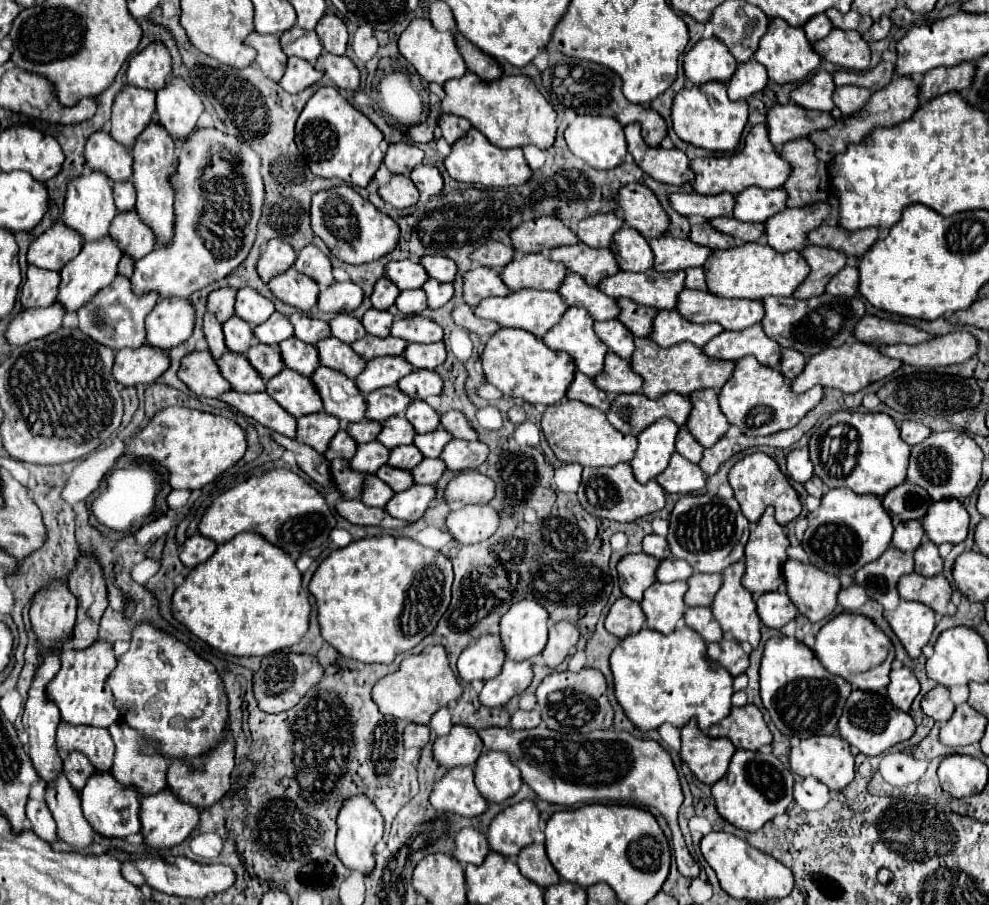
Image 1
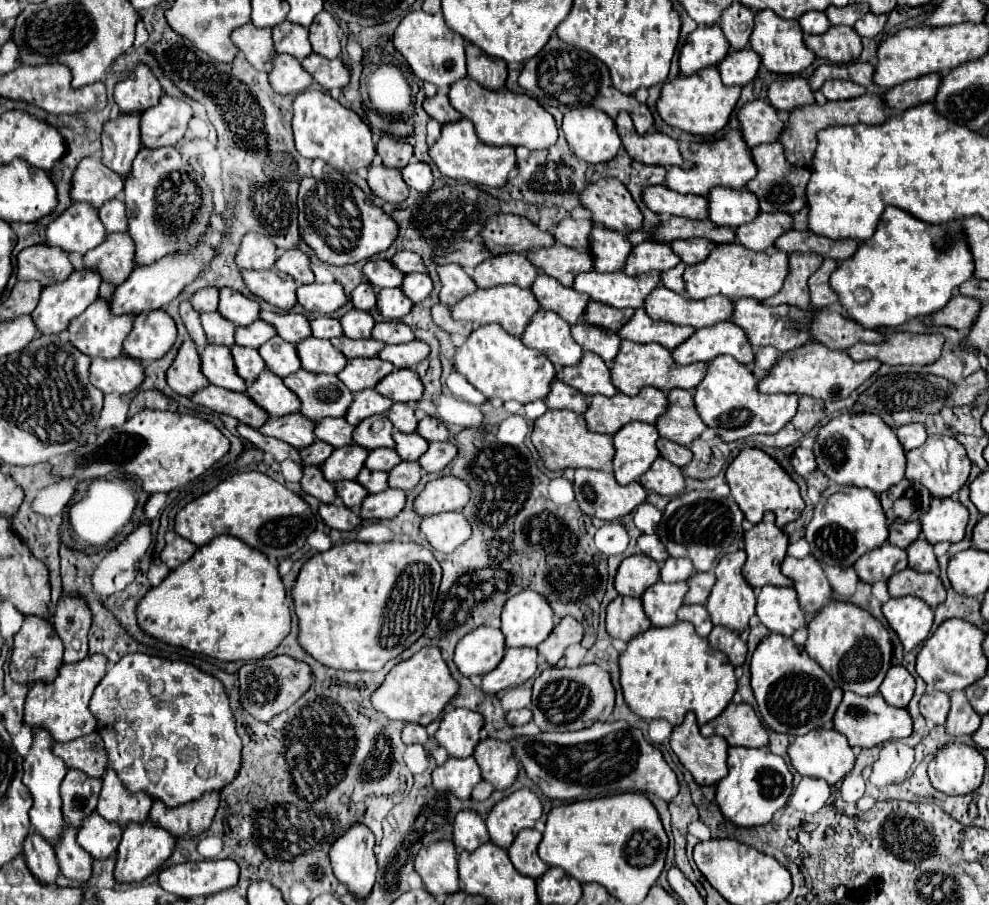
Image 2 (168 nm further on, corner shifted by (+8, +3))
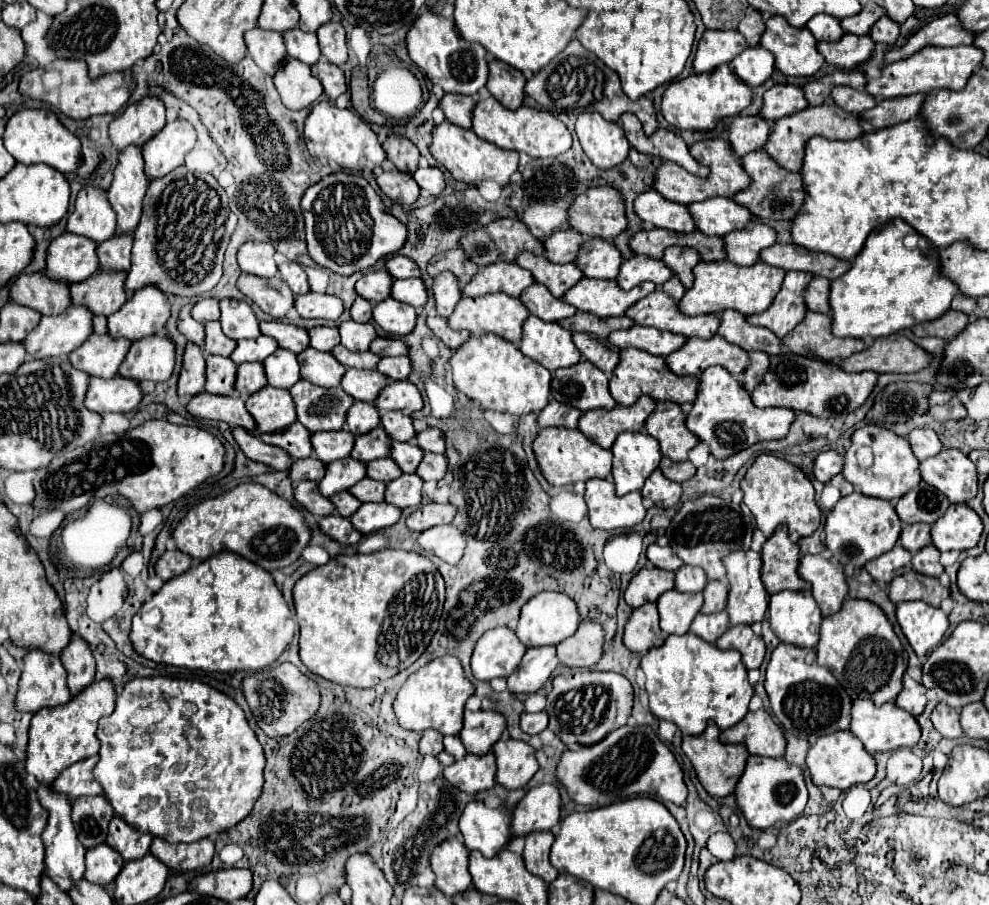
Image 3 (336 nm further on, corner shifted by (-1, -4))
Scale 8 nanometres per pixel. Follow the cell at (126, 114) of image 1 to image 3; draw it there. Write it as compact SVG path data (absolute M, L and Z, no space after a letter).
M127 147L121 151L109 187L109 203L117 213L117 233L133 233L137 227L147 183L141 147Z

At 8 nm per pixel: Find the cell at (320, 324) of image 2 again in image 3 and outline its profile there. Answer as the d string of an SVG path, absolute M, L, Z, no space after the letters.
M313 327L309 329L311 347L317 351L331 351L339 343L339 331L337 327Z

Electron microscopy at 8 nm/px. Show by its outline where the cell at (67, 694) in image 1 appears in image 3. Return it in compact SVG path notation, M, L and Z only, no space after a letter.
M91 683L81 695L73 695L65 707L45 707L37 711L29 727L29 747L25 769L37 777L39 783L53 783L61 769L87 759L99 751L97 721L103 715L111 715L115 707L113 683Z

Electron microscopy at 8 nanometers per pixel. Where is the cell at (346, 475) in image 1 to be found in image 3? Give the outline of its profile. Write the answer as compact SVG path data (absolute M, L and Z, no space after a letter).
M301 481L301 483L295 487L295 499L297 499L303 507L307 507L313 515L317 515L317 517L335 513L333 503L317 491L317 483L315 483L315 481Z

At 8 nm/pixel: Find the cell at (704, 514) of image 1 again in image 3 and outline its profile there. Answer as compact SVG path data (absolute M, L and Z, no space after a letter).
M715 495L685 501L665 531L669 547L683 559L683 563L701 567L709 579L725 577L723 557L733 551L747 551L751 547L751 535L751 517L745 513L745 509Z

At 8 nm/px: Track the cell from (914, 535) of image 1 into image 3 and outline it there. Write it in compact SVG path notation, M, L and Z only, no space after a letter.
M915 523L915 525L903 527L899 543L907 551L915 553L915 551L919 551L919 549L923 549L923 547L927 547L931 543L929 531L931 531L931 525L927 525L927 523Z

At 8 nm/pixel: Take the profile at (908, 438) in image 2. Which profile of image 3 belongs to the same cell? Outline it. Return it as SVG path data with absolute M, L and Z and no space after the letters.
M921 427L921 429L913 429L909 435L907 435L909 443L911 443L911 449L915 453L915 457L919 461L931 457L931 455L937 455L937 451L941 451L941 441L937 437L937 433L929 427Z

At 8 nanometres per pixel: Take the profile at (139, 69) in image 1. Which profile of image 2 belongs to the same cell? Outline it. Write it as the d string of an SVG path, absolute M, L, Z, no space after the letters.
M140 64L134 72L128 74L128 80L120 80L114 88L114 100L120 108L120 114L144 112L158 104L162 88L150 68Z

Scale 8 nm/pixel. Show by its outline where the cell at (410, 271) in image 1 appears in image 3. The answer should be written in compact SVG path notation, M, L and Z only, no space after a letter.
M379 269L379 271L365 273L357 281L355 289L361 297L369 299L371 303L379 303L379 301L385 301L389 297L391 285L393 285L393 277L385 269Z

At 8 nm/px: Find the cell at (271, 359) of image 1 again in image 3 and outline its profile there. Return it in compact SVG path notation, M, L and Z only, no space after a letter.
M243 363L237 369L237 381L235 381L235 391L241 397L247 397L267 385L265 371L261 363Z

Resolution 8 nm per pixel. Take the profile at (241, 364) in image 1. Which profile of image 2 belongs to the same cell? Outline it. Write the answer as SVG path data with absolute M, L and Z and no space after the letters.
M206 346L206 350L202 352L202 374L214 386L222 386L234 392L246 392L244 380L240 380L240 376L236 376L236 368L232 368L232 354L228 346Z

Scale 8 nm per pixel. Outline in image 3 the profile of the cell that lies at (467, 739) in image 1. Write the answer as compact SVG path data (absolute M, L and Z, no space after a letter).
M465 711L463 729L459 733L467 753L485 755L501 739L505 731L505 717L495 711Z

